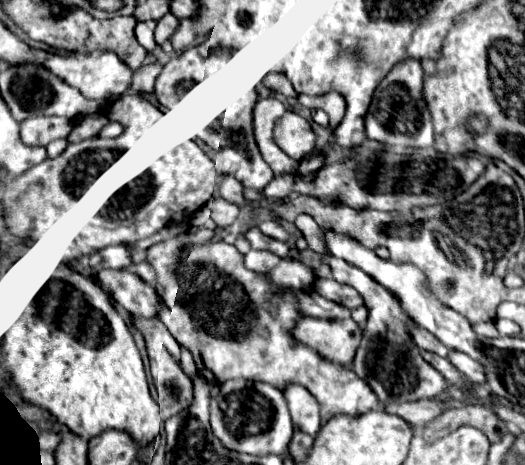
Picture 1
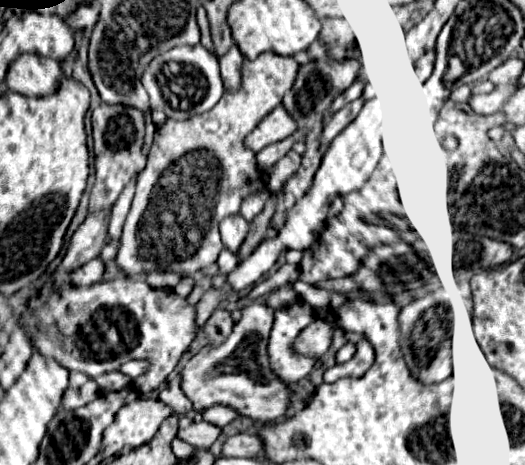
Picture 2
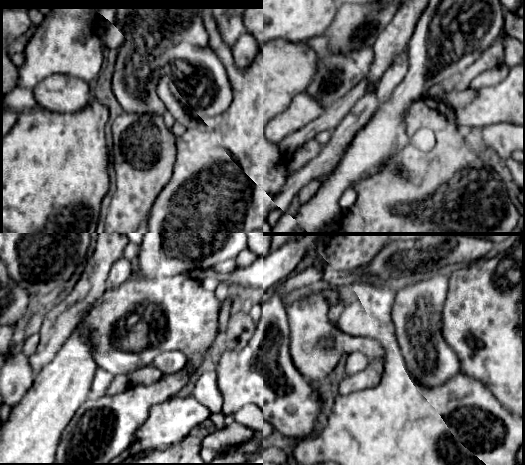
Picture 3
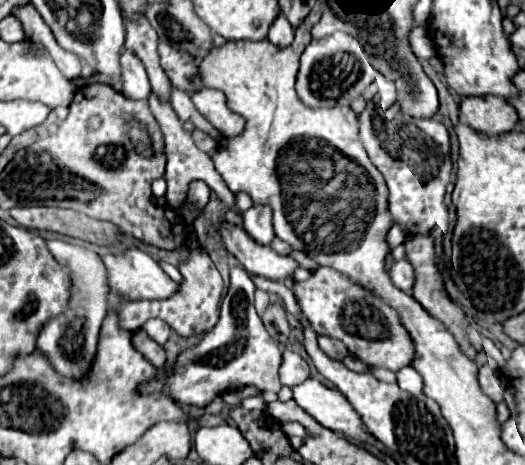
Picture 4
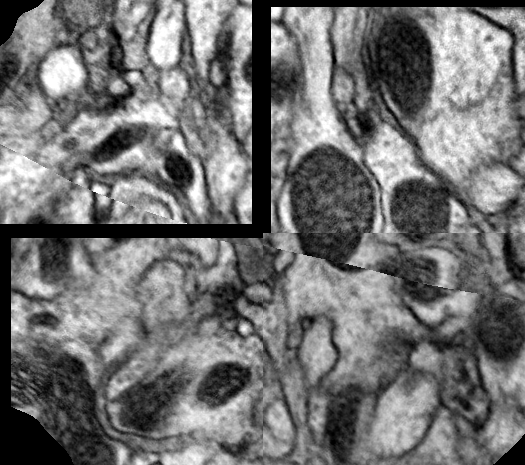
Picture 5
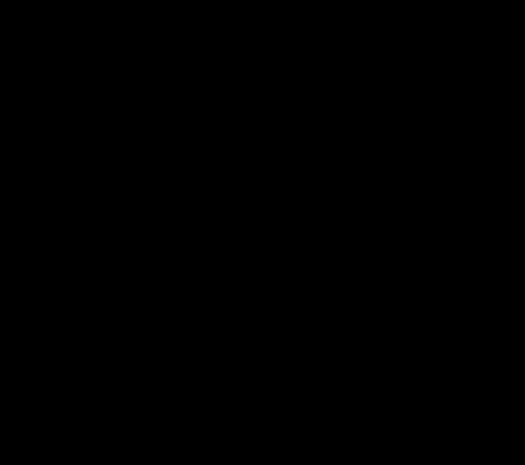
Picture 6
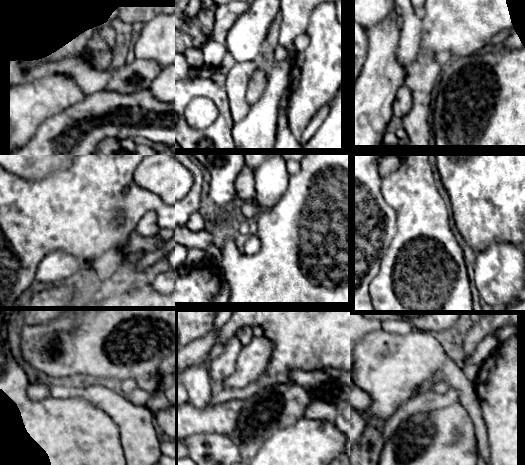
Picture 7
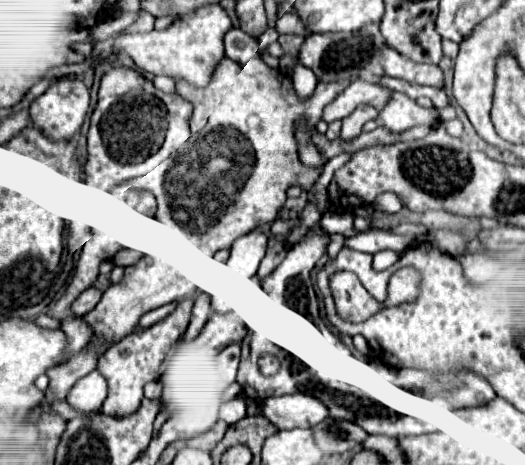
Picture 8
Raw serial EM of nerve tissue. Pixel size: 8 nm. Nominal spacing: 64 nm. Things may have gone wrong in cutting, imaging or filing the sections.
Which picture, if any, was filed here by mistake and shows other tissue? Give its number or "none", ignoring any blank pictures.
none

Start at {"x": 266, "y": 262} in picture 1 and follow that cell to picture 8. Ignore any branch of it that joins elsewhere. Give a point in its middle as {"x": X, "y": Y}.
{"x": 249, "y": 251}

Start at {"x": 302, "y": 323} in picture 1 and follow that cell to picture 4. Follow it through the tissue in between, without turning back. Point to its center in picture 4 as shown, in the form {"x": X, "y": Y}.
{"x": 210, "y": 104}

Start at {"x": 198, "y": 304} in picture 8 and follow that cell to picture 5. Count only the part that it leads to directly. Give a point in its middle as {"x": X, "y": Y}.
{"x": 277, "y": 166}

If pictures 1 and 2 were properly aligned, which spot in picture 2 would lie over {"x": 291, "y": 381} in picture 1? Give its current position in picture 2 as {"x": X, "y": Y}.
{"x": 227, "y": 105}

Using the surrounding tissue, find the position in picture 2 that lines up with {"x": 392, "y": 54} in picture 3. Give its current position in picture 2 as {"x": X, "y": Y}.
{"x": 417, "y": 59}

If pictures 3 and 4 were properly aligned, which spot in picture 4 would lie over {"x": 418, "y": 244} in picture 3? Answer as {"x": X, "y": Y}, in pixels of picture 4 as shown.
{"x": 88, "y": 218}

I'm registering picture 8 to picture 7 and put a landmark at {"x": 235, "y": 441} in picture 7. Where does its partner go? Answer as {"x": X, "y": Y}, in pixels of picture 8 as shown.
{"x": 387, "y": 35}

